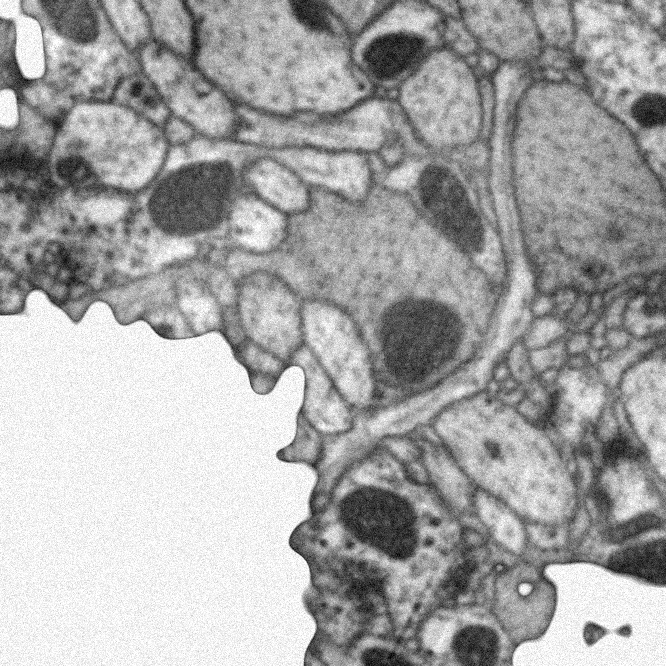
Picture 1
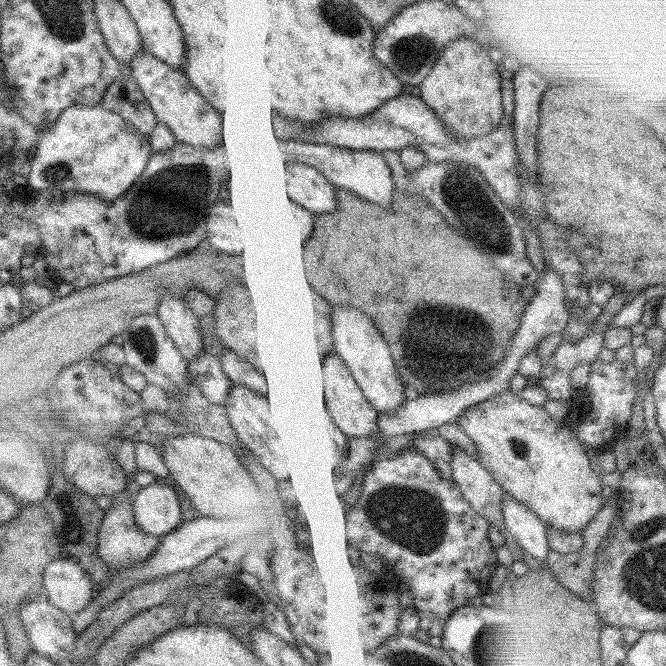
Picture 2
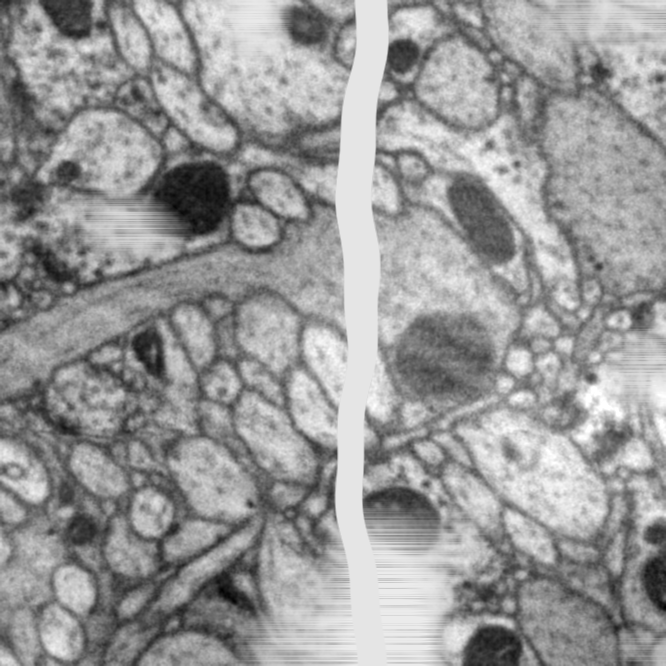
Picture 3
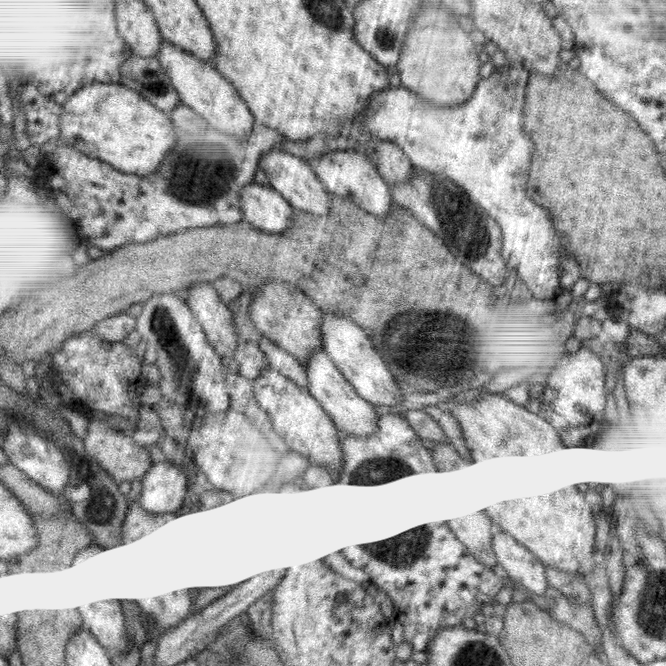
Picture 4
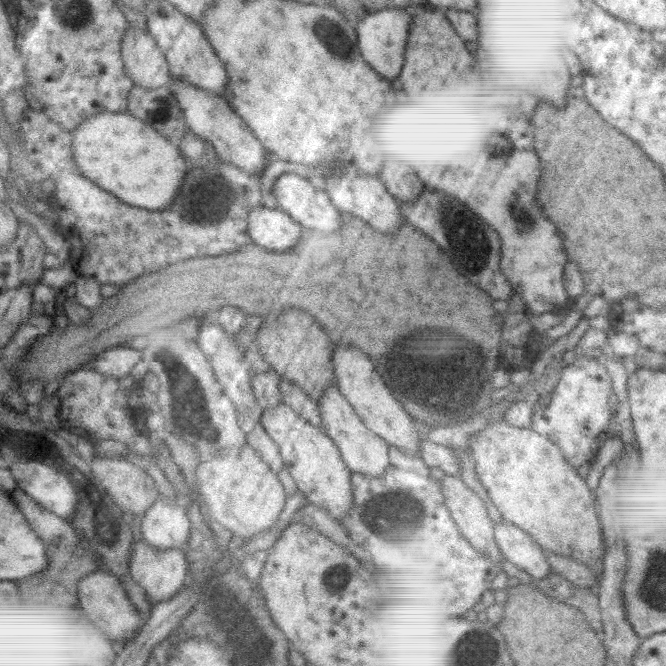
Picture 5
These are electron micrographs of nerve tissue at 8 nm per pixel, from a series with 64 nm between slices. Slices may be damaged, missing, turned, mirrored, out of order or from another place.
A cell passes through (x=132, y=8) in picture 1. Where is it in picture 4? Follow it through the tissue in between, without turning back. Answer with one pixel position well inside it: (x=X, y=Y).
(x=136, y=21)

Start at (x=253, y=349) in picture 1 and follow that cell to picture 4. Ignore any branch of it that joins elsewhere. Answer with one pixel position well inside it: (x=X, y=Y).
(x=287, y=363)

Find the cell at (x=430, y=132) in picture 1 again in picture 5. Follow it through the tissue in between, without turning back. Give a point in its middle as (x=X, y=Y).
(x=439, y=75)

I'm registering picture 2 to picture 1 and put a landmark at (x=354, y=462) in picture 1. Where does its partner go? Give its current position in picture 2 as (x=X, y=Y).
(x=376, y=460)

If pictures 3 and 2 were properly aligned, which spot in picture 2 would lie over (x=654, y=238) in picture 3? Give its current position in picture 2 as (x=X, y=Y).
(x=664, y=234)

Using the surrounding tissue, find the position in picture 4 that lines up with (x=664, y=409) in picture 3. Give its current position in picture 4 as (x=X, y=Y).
(x=641, y=398)

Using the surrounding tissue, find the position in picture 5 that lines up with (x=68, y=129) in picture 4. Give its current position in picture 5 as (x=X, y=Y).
(x=73, y=159)

